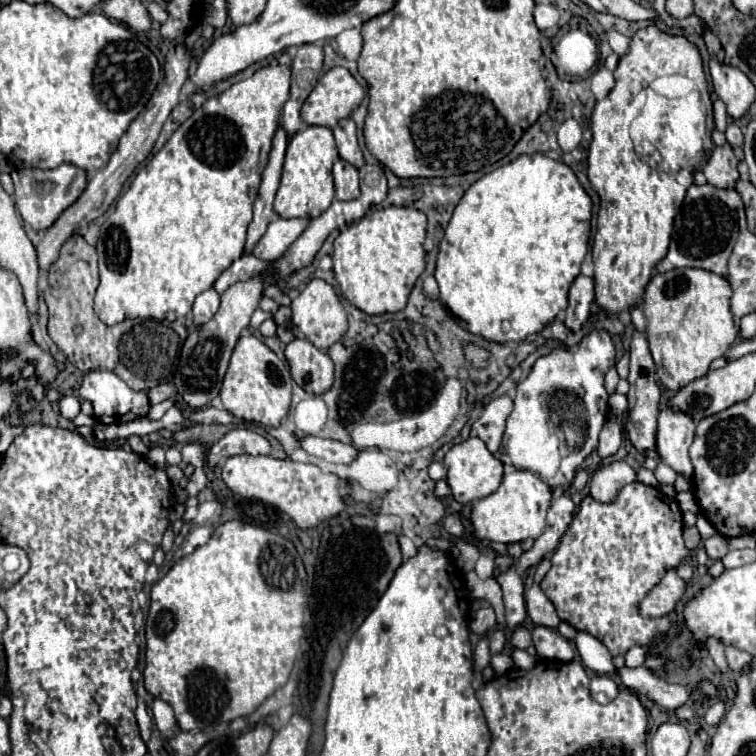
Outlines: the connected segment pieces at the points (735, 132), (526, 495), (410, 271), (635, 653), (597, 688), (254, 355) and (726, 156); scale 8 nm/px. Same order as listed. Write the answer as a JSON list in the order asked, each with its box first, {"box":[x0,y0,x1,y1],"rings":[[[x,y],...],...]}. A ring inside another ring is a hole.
[{"box":[725,122,743,146],"rings":[[[731,122],[731,124],[727,126],[725,134],[727,134],[727,142],[729,142],[731,146],[743,144],[743,132],[741,132],[741,128],[739,128],[735,122]]]},{"box":[471,470,551,542],"rings":[[[515,470],[503,476],[501,486],[491,496],[485,496],[471,506],[473,536],[491,542],[521,542],[525,538],[539,538],[545,530],[545,514],[551,504],[551,488],[527,470]]]},{"box":[333,208,427,314],"rings":[[[381,208],[349,224],[335,238],[333,272],[343,298],[365,314],[399,312],[425,270],[425,228],[427,218],[415,208]]]},{"box":[625,646,645,668],"rings":[[[641,646],[631,648],[631,650],[627,652],[625,660],[627,660],[627,666],[631,666],[631,668],[633,668],[633,666],[641,666],[643,660],[645,660],[645,648],[641,648]]]},{"box":[591,676,619,704],"rings":[[[593,676],[591,678],[591,696],[599,704],[609,704],[619,694],[619,686],[611,676]]]},{"box":[221,334,293,428],"rings":[[[249,334],[249,336],[241,336],[233,350],[229,370],[221,386],[221,400],[223,406],[235,418],[277,428],[289,412],[291,384],[293,380],[287,362],[279,360],[271,348],[267,348],[259,338]]]},{"box":[703,144,739,188],"rings":[[[729,144],[713,148],[703,174],[709,184],[715,184],[719,188],[733,188],[735,182],[739,180],[737,172],[737,158],[733,154],[733,148]]]}]

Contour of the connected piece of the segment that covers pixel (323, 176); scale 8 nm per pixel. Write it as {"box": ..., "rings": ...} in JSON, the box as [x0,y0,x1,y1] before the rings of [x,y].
{"box":[273,126,339,220],"rings":[[[307,126],[305,130],[297,132],[287,144],[283,176],[281,176],[281,184],[273,204],[275,212],[281,218],[307,218],[307,220],[313,220],[321,212],[325,212],[335,196],[331,166],[337,158],[339,154],[335,148],[333,132],[329,128]]]}

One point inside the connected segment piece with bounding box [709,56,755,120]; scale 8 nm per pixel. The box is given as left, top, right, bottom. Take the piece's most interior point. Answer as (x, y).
(732, 86)

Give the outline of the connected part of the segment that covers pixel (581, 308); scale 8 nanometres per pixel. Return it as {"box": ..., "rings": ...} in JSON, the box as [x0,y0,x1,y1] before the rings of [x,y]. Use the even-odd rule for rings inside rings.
{"box":[563,276,595,332],"rings":[[[577,276],[569,288],[569,306],[565,310],[565,322],[563,322],[571,332],[581,330],[583,322],[589,318],[593,298],[595,298],[593,278]]]}

